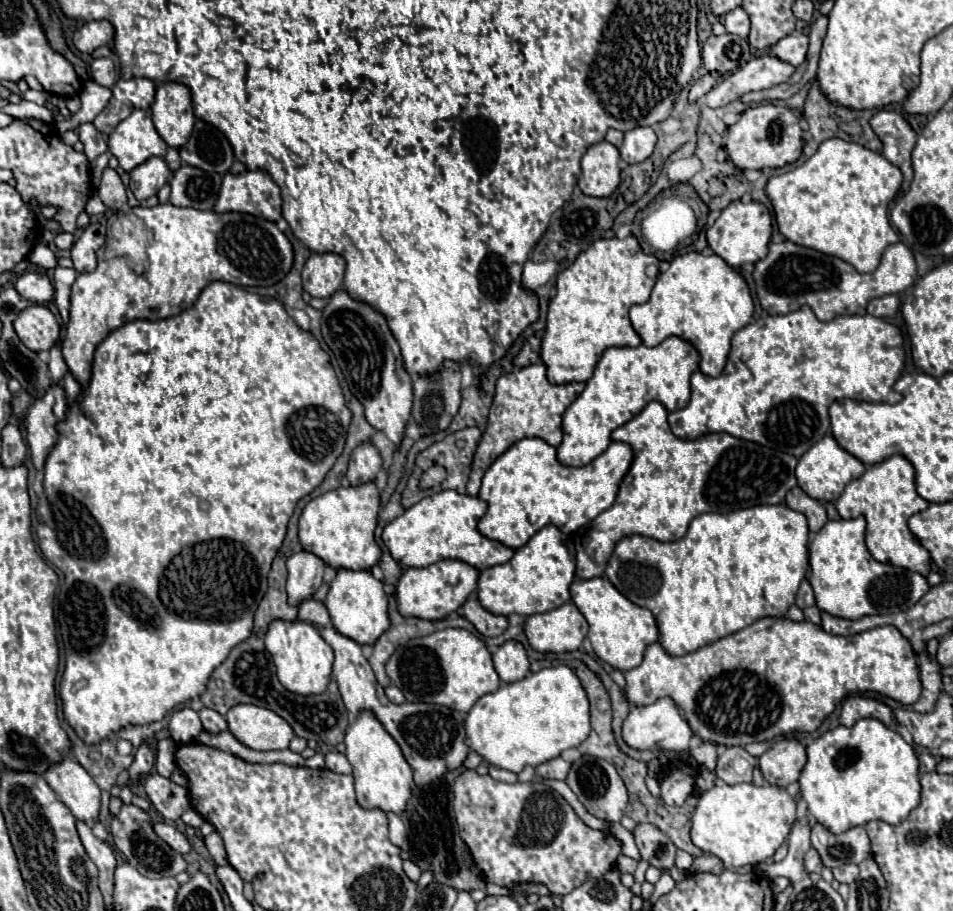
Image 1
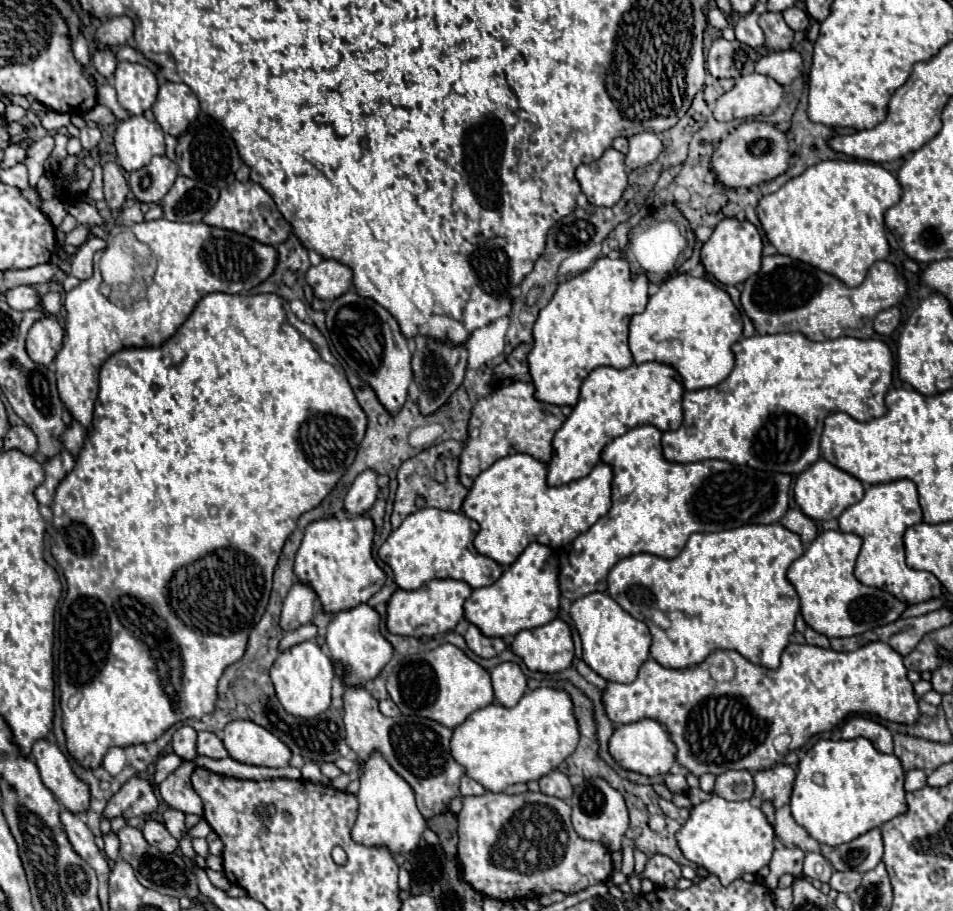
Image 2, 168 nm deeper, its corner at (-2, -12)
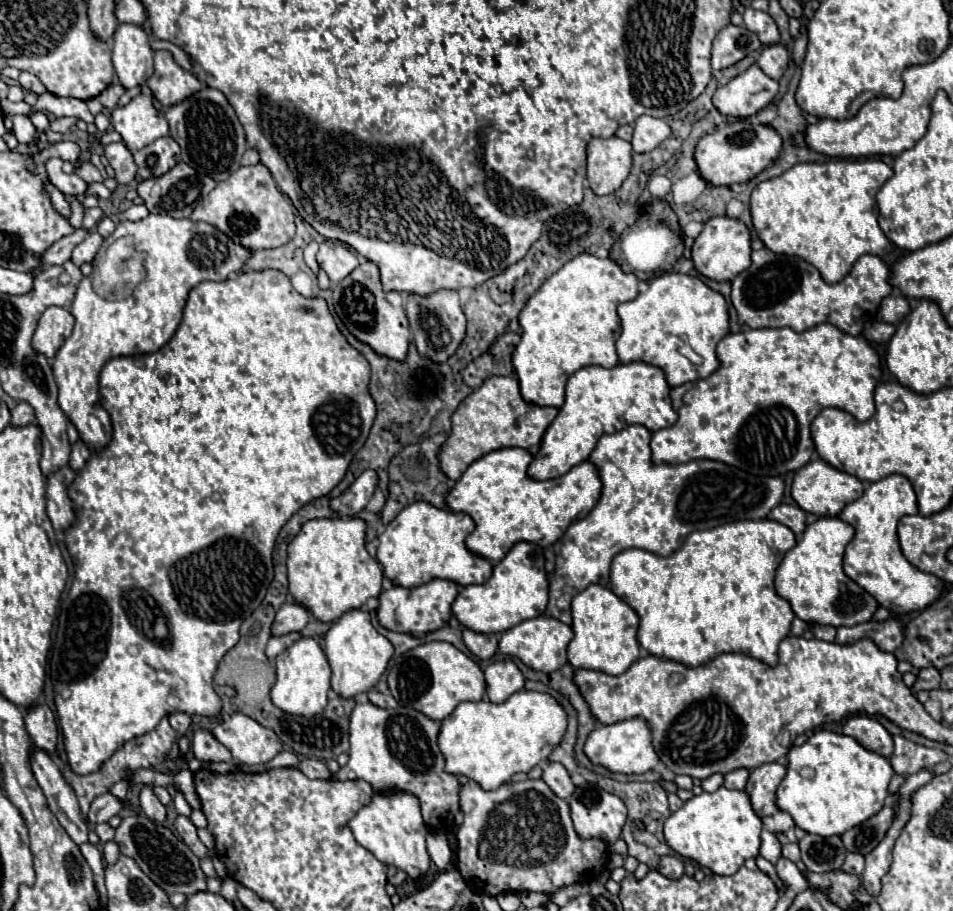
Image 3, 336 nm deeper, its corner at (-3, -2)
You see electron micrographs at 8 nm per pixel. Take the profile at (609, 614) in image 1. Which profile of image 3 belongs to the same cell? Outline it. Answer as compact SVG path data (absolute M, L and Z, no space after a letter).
M590 584L586 590L576 594L572 598L572 618L574 638L568 646L568 660L576 670L590 668L618 676L638 660L638 614L610 588Z

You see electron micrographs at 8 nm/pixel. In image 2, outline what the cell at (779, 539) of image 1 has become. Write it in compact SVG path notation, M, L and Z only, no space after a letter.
M747 524L747 526L739 526L733 530L723 530L723 532L707 532L707 534L691 534L683 552L677 558L657 558L651 554L635 554L629 558L619 560L611 572L609 572L609 596L625 610L629 612L633 618L645 622L649 626L651 632L651 648L649 654L655 662L659 662L665 668L689 668L695 664L701 664L713 650L735 650L741 656L745 656L747 660L751 660L753 664L765 666L769 670L779 668L779 656L785 650L785 646L789 644L789 634L795 630L795 618L799 614L799 600L797 600L797 592L791 586L791 582L787 580L787 570L793 564L793 560L797 560L803 554L803 544L801 540L797 540L797 536L793 536L793 532L789 532L787 528L783 528L781 524Z

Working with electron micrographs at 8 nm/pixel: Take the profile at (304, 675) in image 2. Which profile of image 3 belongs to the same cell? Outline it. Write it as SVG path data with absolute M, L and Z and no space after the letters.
M302 636L276 658L276 684L272 686L272 702L288 714L314 716L326 708L330 690L330 666L326 654L314 638Z

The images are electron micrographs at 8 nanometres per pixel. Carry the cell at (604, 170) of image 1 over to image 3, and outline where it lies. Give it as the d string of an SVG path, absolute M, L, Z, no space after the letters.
M616 136L604 140L604 138L592 138L588 144L588 182L594 194L606 196L616 192L622 182L628 178L630 168L632 168L632 146L626 140L620 140Z

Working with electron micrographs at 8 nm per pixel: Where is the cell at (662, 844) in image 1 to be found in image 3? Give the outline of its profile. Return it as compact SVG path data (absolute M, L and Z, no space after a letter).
M662 856L658 872L666 878L680 878L684 874L684 864L676 856Z

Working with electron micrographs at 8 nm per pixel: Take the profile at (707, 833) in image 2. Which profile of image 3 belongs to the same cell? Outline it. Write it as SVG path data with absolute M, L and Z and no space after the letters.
M724 786L716 792L694 796L664 822L664 836L670 848L720 876L736 874L746 860L758 856L762 844L760 834L762 820L752 810L750 796L744 790L728 790Z

